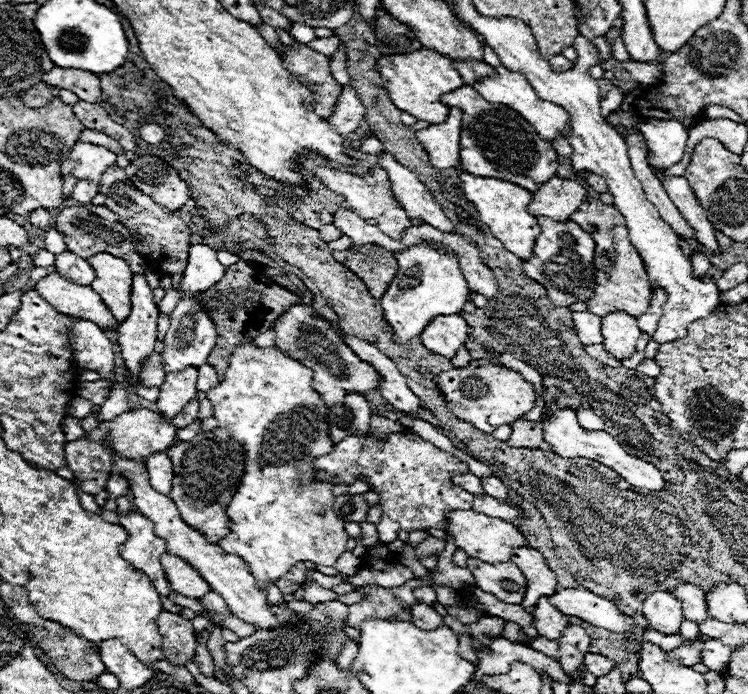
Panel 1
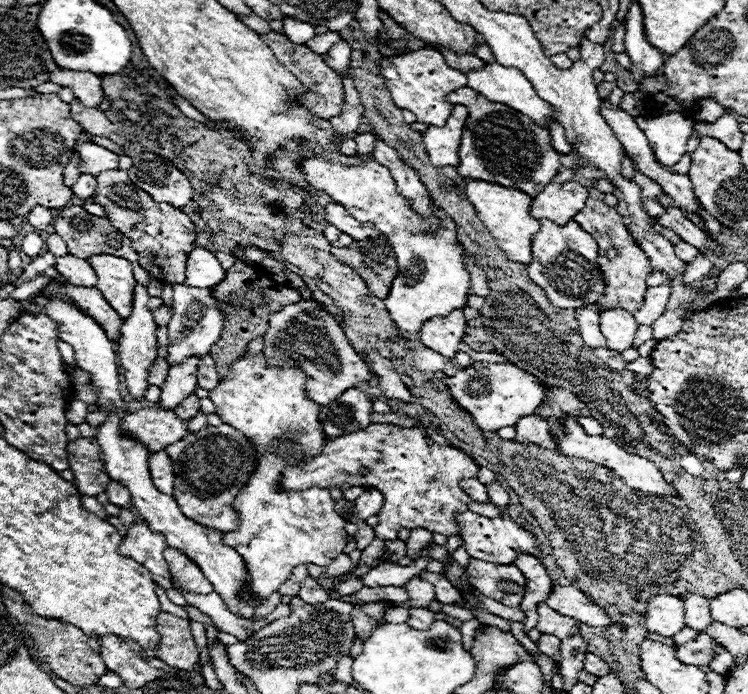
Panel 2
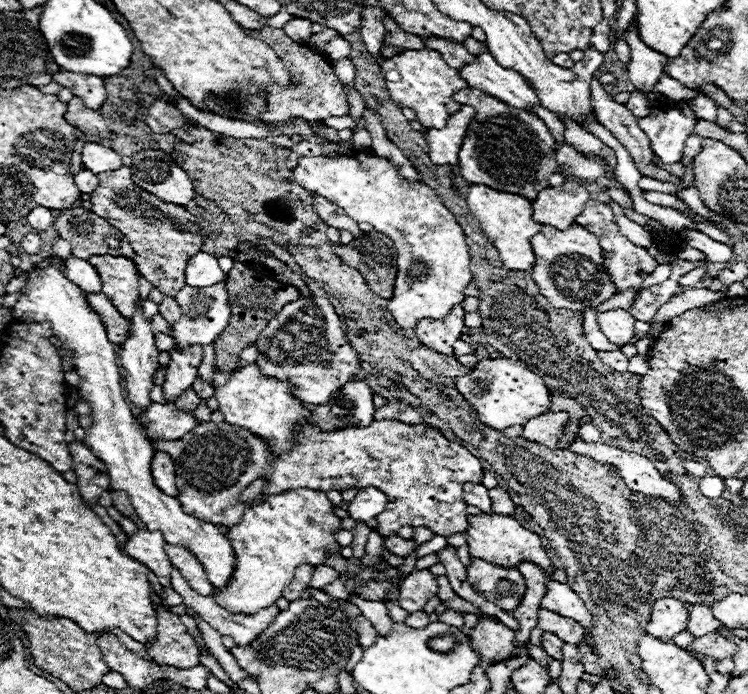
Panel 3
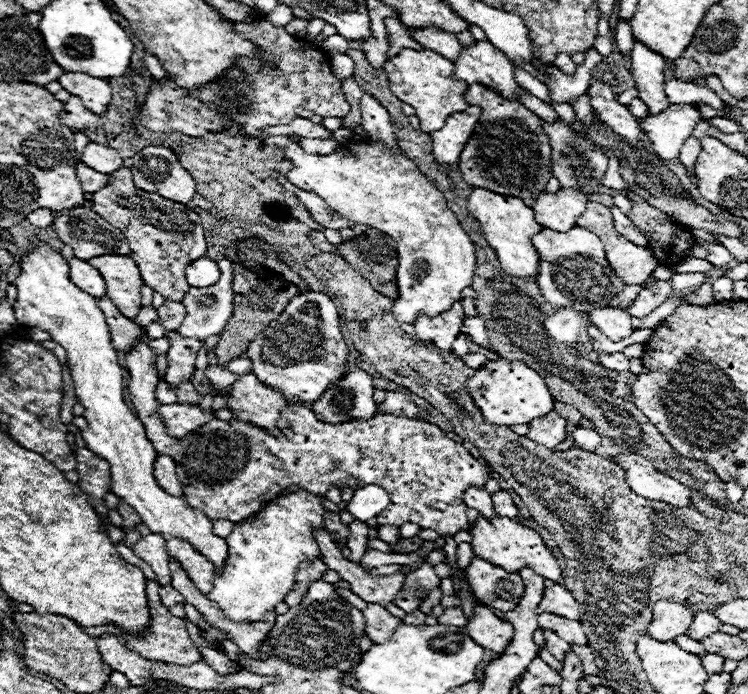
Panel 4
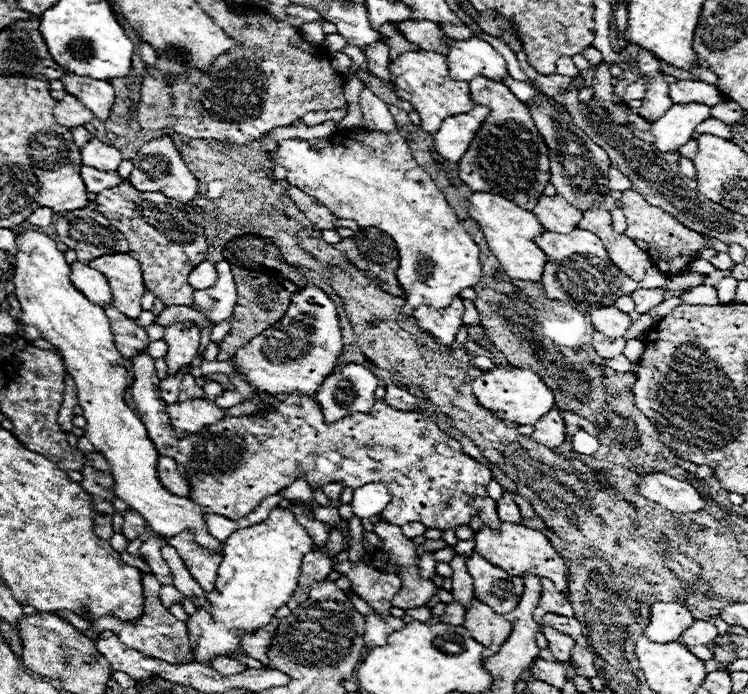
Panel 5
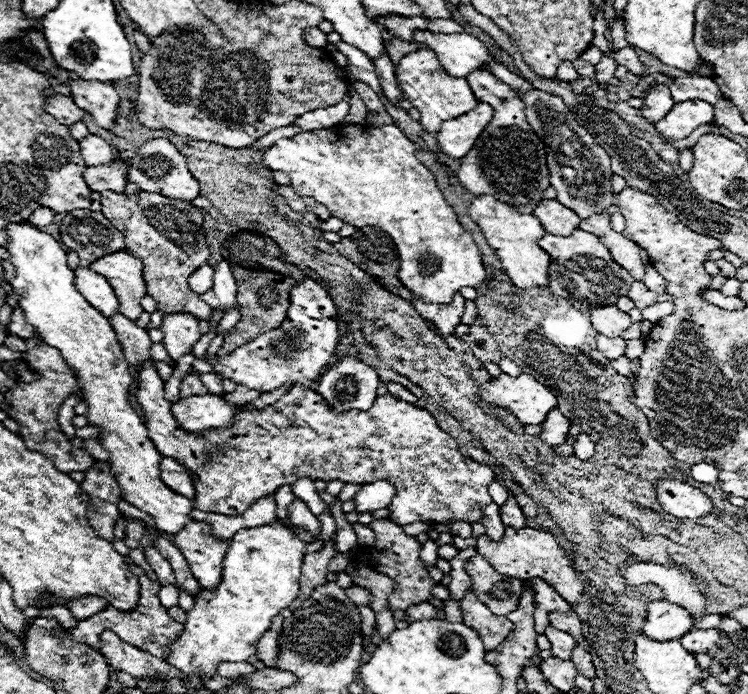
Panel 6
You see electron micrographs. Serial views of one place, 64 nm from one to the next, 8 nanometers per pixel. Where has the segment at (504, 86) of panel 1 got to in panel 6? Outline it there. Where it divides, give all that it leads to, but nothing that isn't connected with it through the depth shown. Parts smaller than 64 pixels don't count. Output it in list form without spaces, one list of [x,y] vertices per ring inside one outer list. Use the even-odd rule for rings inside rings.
[[[418,32],[416,42],[434,50],[450,76],[466,78],[474,70],[486,70],[484,64],[496,60],[496,56],[478,38],[470,34]]]

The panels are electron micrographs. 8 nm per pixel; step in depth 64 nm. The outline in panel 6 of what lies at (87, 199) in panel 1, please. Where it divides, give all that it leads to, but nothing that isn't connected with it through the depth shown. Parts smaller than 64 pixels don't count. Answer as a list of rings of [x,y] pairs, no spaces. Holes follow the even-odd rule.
[[[122,160],[110,166],[88,166],[84,170],[84,180],[90,184],[92,192],[104,192],[104,190],[122,192],[128,184]]]

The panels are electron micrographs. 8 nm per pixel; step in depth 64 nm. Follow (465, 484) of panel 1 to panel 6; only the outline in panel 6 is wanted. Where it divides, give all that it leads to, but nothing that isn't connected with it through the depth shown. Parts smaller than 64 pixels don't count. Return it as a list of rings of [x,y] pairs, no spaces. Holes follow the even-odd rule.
[[[490,502],[486,508],[484,508],[484,514],[482,514],[482,524],[486,526],[486,534],[492,538],[492,540],[500,540],[502,534],[504,534],[504,524],[502,524],[502,518],[500,518],[500,506]]]

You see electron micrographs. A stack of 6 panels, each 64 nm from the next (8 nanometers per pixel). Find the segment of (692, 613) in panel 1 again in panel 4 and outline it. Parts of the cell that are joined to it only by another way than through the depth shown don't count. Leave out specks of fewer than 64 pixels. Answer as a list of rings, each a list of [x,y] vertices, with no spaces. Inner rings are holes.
[[[696,612],[686,634],[690,638],[694,638],[694,640],[702,640],[702,638],[718,632],[720,626],[722,626],[722,622],[714,614],[710,614],[710,612]]]

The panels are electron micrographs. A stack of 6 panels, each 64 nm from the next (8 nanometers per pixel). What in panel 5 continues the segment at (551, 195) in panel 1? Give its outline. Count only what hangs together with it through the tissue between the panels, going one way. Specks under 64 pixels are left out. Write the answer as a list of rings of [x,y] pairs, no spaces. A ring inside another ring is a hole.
[[[540,196],[536,208],[532,210],[538,216],[538,222],[558,234],[568,234],[570,230],[576,228],[578,220],[582,218],[582,212],[574,208],[574,204],[566,202],[564,196]]]

